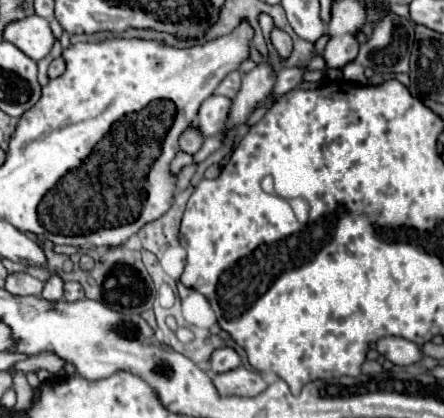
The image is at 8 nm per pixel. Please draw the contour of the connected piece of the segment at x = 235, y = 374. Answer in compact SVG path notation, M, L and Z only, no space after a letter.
M244 366L230 372L212 374L210 378L220 396L256 396L266 388L266 382L260 378L260 374L246 370Z

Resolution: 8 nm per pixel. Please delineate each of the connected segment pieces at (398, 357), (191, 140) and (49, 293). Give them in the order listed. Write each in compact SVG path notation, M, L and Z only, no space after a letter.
M386 336L386 338L378 340L376 350L378 350L378 354L382 354L384 358L388 358L390 362L394 362L398 366L408 366L422 358L418 344L414 344L406 338L398 338L398 336Z
M188 128L182 136L180 136L180 150L188 152L188 154L196 154L202 146L202 136L198 136L198 132L194 132L194 128Z
M52 274L46 282L44 282L44 290L42 290L42 296L46 296L46 300L60 300L62 298L62 278L58 274Z

